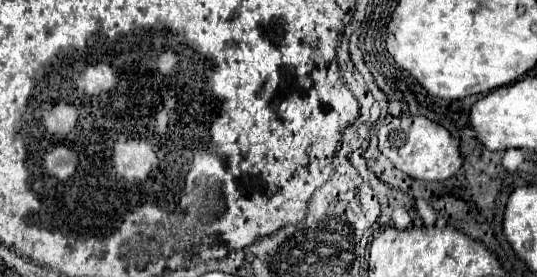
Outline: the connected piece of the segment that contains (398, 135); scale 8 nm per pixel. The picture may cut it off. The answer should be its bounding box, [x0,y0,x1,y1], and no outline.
[378,116,462,182]

